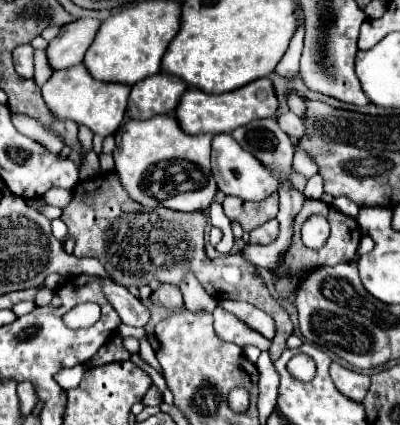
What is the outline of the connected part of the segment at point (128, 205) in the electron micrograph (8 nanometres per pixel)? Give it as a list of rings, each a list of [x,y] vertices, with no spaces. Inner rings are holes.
[[[115,171],[101,173],[95,179],[79,181],[73,189],[71,203],[63,209],[61,215],[63,223],[67,225],[69,237],[75,239],[75,257],[95,257],[105,263],[105,269],[119,285],[147,285],[149,281],[163,281],[163,283],[181,283],[185,271],[193,271],[205,291],[221,301],[221,299],[241,299],[247,301],[267,315],[275,319],[277,335],[271,341],[269,355],[273,361],[281,357],[287,349],[285,341],[293,333],[293,323],[287,311],[273,299],[265,281],[261,279],[257,267],[243,257],[243,253],[221,257],[211,261],[203,249],[203,232],[208,223],[208,217],[203,211],[195,213],[179,213],[165,207],[141,207],[133,201],[127,191],[123,189],[119,175]],[[155,245],[169,245],[169,247],[155,247]],[[165,275],[173,275],[173,279],[165,279]]]

